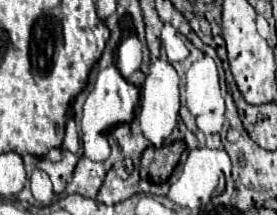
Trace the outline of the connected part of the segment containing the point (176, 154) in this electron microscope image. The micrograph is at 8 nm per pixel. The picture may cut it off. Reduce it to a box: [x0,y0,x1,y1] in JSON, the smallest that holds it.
[141,141,185,183]

